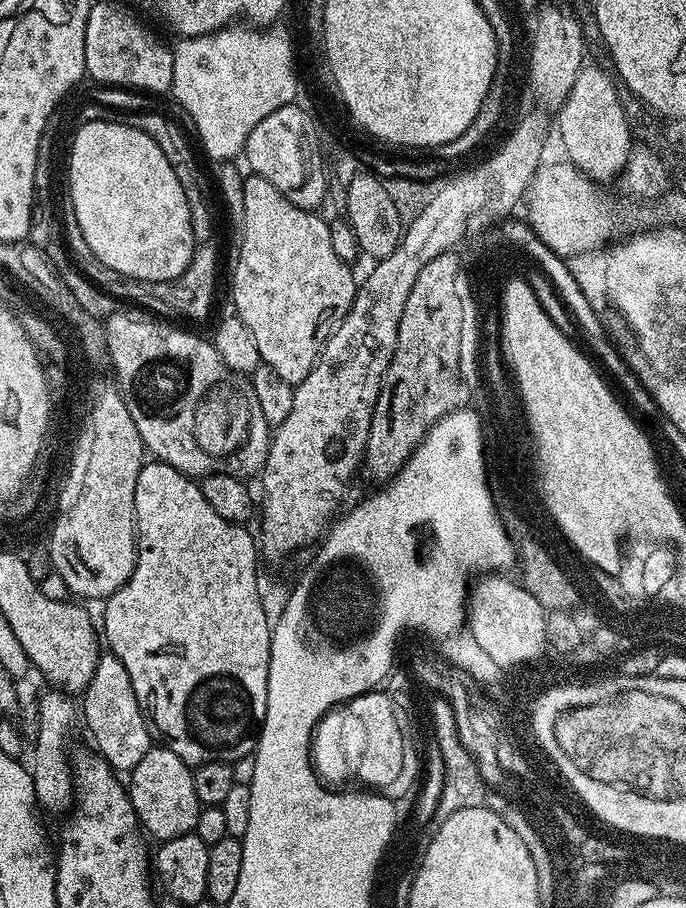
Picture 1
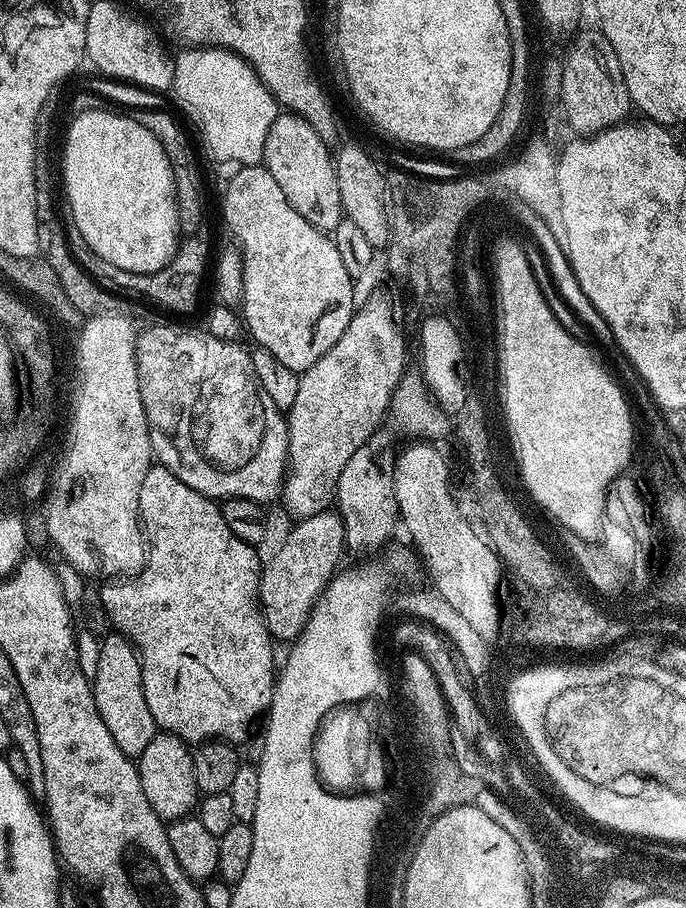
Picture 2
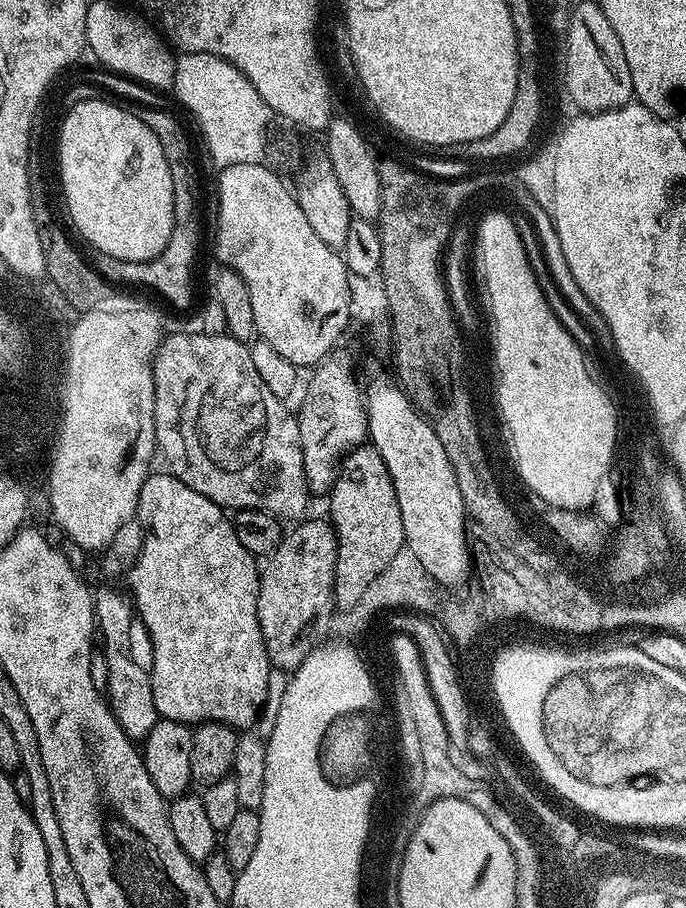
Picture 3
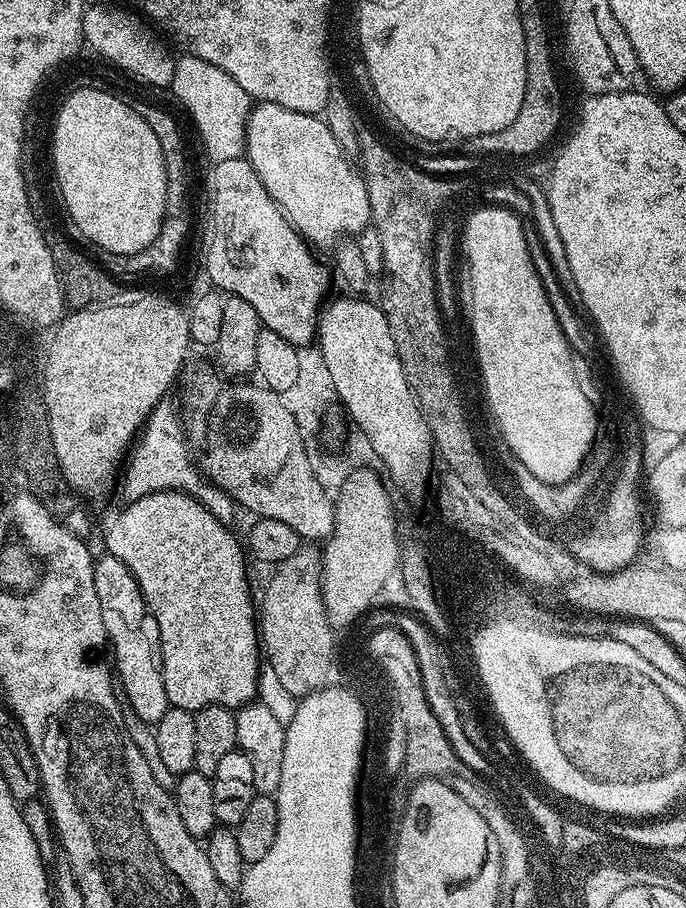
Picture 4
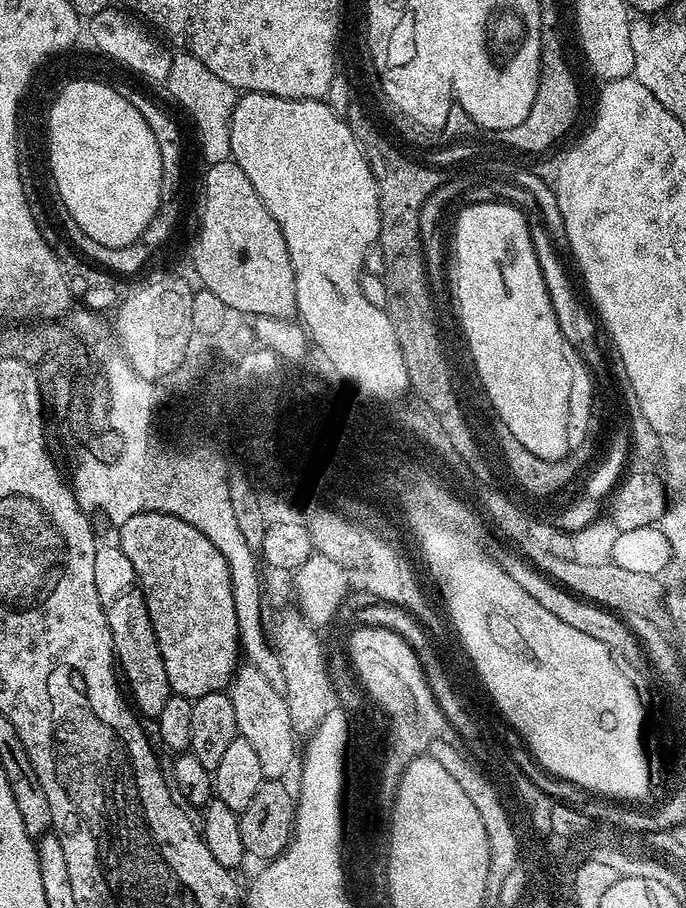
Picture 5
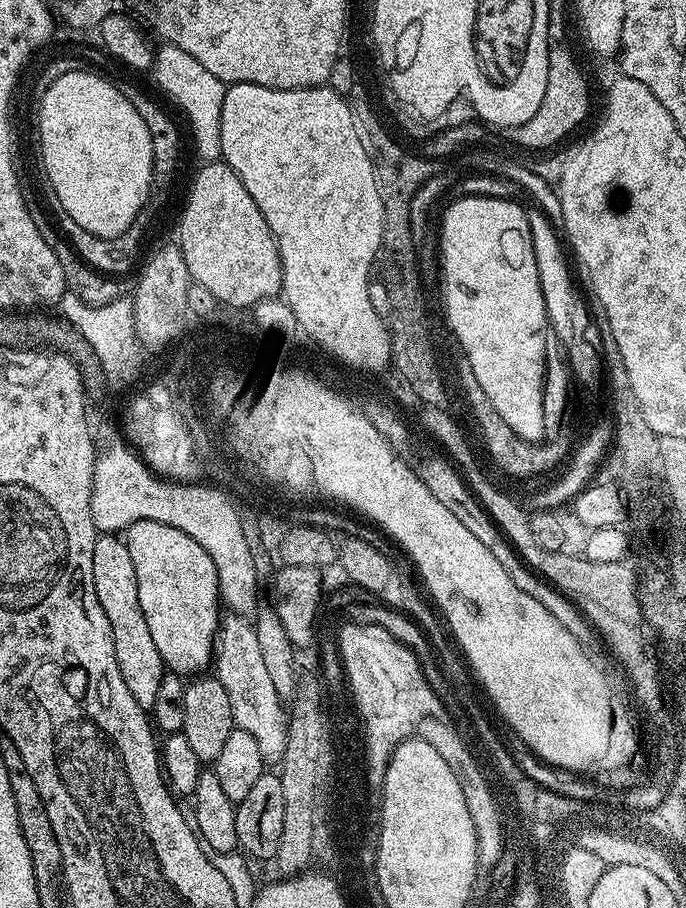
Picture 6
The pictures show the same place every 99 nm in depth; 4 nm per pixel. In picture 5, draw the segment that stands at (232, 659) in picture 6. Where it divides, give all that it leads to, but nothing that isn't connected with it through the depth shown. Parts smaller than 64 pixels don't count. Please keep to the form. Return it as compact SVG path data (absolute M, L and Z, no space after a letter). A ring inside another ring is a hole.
M245 663L237 667L232 677L230 695L234 702L234 718L238 722L238 733L254 746L254 754L258 754L258 763L262 766L265 780L284 780L287 772L298 760L298 737L288 709L288 701L283 693L274 690L254 665Z

